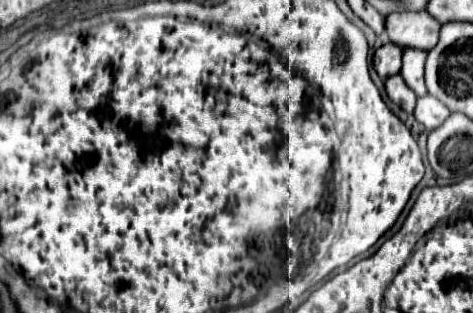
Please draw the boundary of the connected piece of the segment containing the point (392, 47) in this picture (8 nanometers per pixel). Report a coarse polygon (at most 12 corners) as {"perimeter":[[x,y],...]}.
{"perimeter":[[385,43],[373,53],[381,79],[399,73],[401,47]]}

